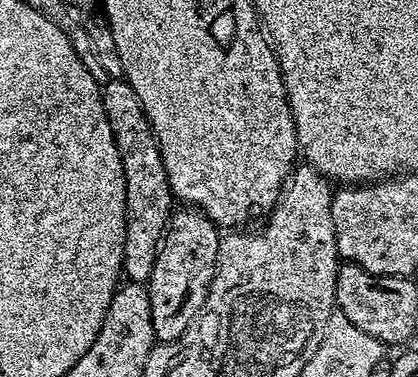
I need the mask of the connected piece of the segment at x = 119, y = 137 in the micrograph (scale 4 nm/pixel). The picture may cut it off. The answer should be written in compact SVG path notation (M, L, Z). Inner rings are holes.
M122 78L110 79L103 84L100 96L126 177L126 241L122 249L122 275L125 280L147 284L150 273L154 273L154 261L158 257L168 218L174 210L174 196L162 165L162 153L142 109L142 101L138 101L138 93L134 93L128 80Z

